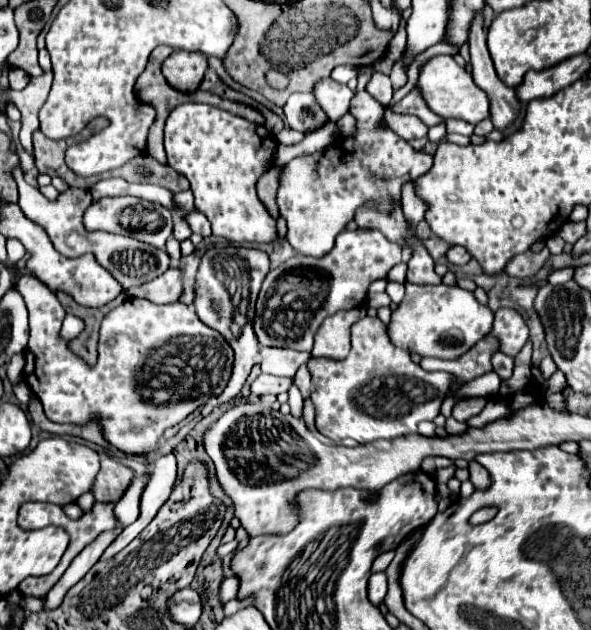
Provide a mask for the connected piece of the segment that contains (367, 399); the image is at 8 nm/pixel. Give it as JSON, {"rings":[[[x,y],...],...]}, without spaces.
{"rings":[[[364,317],[362,321],[352,325],[352,349],[346,359],[342,361],[330,361],[330,359],[312,359],[310,363],[310,373],[312,373],[312,393],[310,399],[316,409],[316,429],[332,439],[356,439],[358,443],[372,443],[378,437],[380,439],[390,439],[390,437],[400,437],[408,433],[418,433],[418,423],[420,421],[432,421],[444,397],[450,393],[452,385],[456,383],[454,375],[444,373],[444,371],[424,371],[420,365],[416,365],[410,359],[410,353],[404,349],[398,349],[390,337],[388,337],[388,327],[378,319],[378,317]]]}

